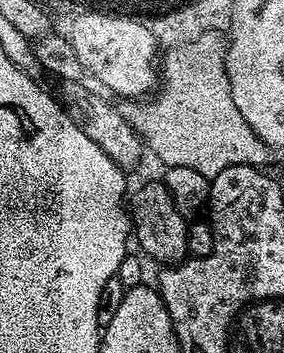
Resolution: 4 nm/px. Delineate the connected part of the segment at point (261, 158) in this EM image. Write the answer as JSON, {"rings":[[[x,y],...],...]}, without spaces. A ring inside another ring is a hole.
{"rings":[[[204,35],[202,40],[171,52],[166,65],[154,93],[155,100],[127,102],[121,108],[124,118],[139,133],[139,139],[155,151],[163,166],[189,166],[189,170],[214,178],[229,166],[266,165],[267,143],[257,138],[249,122],[241,118],[241,110],[237,110],[229,82],[223,75],[219,36]]]}

